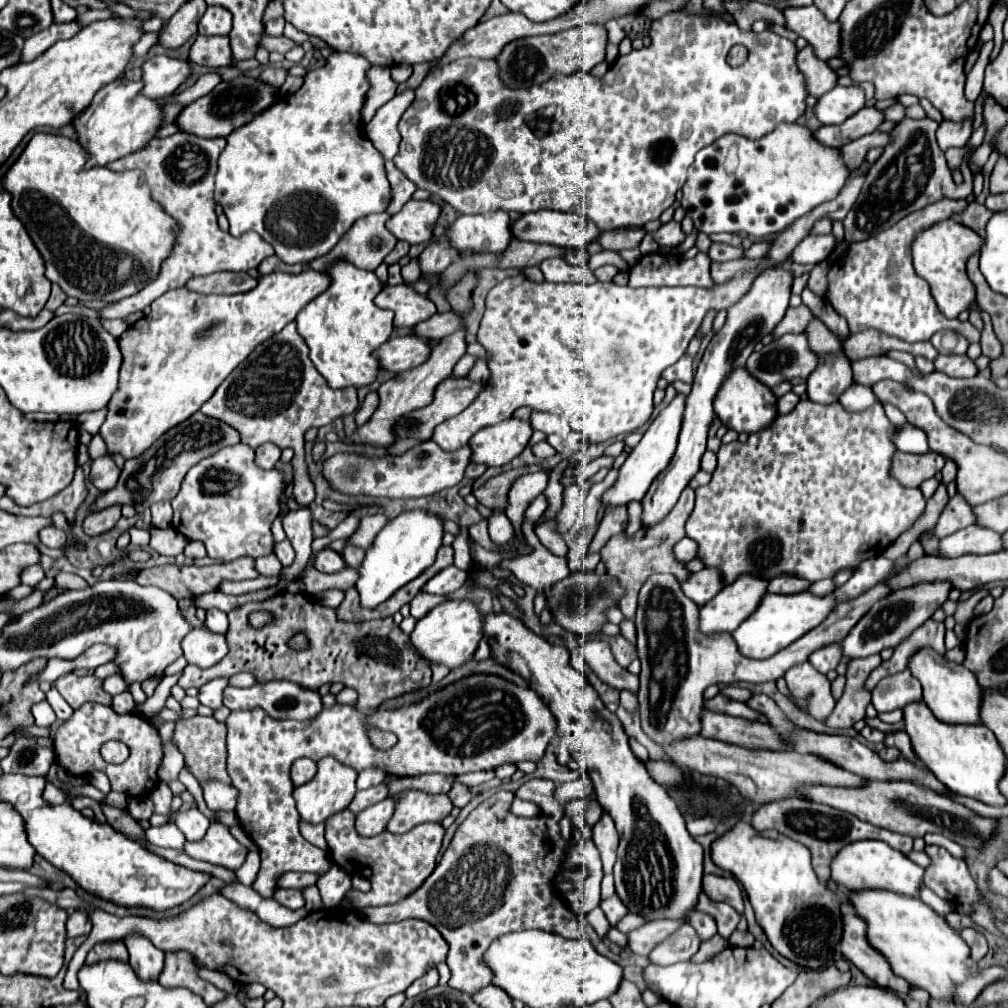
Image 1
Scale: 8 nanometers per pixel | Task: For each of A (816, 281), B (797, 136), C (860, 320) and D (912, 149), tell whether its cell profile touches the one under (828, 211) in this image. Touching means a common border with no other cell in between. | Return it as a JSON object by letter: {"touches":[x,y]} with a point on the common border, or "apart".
{"A":"apart","B":{"touches":[813,209]},"C":"apart","D":{"touches":[856,200]}}

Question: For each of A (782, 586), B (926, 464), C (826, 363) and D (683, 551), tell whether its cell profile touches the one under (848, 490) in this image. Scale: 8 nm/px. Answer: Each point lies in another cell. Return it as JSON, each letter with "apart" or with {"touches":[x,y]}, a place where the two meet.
{"A":{"touches":[792,574]},"B":{"touches":[895,478]},"C":{"touches":[821,403]},"D":{"touches":[695,542]}}

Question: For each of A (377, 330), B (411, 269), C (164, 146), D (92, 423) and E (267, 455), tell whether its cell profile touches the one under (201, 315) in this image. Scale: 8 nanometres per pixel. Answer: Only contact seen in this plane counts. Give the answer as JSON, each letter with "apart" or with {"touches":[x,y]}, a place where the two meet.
{"A":{"touches":[315,297]},"B":"apart","C":{"touches":[166,292]},"D":{"touches":[103,421]},"E":"apart"}

